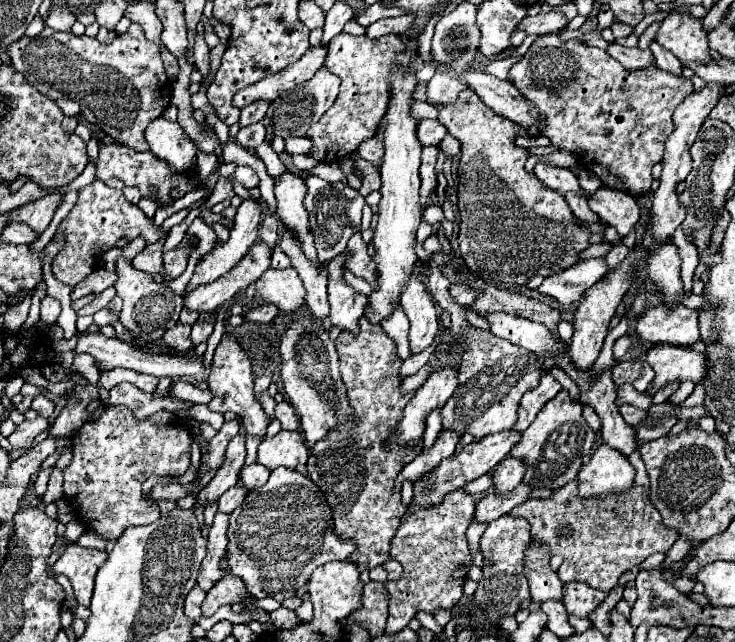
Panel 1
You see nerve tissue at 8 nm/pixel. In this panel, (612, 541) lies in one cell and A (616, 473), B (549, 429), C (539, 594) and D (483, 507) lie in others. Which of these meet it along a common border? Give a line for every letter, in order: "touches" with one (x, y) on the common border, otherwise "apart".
A: touches (600, 496)
B: touches (565, 484)
C: touches (542, 545)
D: touches (517, 504)

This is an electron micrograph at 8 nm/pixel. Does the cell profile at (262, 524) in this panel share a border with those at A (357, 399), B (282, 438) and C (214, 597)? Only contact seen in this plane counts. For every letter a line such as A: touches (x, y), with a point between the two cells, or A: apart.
A: touches (333, 517)
B: touches (284, 467)
C: touches (238, 576)

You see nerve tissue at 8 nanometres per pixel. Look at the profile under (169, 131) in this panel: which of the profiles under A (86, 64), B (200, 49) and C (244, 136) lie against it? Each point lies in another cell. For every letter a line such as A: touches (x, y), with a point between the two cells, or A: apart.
A: touches (145, 129)
B: apart
C: apart

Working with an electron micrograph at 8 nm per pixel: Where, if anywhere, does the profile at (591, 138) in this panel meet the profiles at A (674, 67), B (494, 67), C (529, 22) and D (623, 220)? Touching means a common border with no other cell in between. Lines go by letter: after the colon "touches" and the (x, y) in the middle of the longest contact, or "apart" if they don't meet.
A: touches (667, 71)
B: touches (511, 67)
C: touches (548, 32)
D: touches (621, 191)

